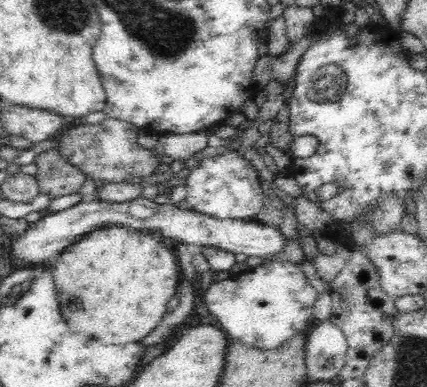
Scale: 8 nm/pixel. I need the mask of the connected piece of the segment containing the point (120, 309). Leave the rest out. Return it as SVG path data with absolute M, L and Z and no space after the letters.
M106 227L89 232L85 237L59 254L52 275L58 290L63 318L75 333L91 334L102 344L129 344L145 338L163 318L172 296L177 294L179 274L177 260L160 238L121 227Z

